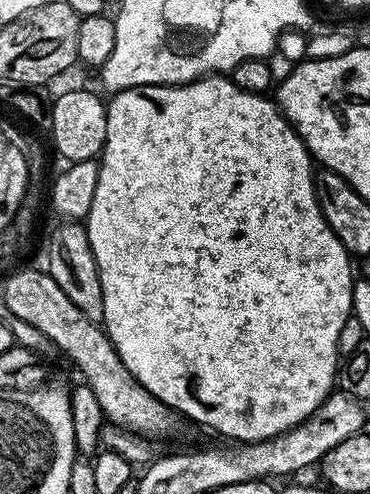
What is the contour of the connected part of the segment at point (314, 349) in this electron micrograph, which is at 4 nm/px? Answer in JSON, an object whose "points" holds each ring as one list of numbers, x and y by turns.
{"points":[[208,74,198,80,192,80,190,84,168,86,165,84,150,84,144,88,126,88,114,93,106,101,108,134,104,143,101,159,98,161,99,181,97,182,97,194,93,194,93,206,89,210,85,227,89,246,93,246,93,258,97,262,97,270,101,278,101,294,103,295,103,318,101,324,107,333,107,337,113,342,121,362,129,366,129,374,149,390,161,402,165,402,170,408,175,409,180,416,188,421,196,420,199,424,208,424,216,428,223,436,232,436,235,442,254,442,256,440,268,440,271,436,281,434,293,426,297,426,306,416,312,416,324,400,332,395,337,384,337,373,341,367,341,357,337,350,337,338,341,338,341,326,345,326,347,317,352,315,351,290,353,287,353,275,351,276,352,257,345,250,345,246,333,234,333,230,325,222,325,218,319,209,319,199,315,196,316,173,311,173,313,157,305,142,295,133,295,128,280,112,278,103,266,95,258,96,249,94,238,88,235,83,223,74]]}

